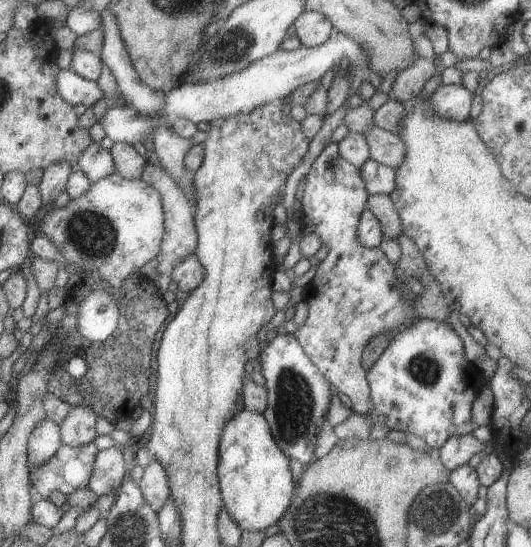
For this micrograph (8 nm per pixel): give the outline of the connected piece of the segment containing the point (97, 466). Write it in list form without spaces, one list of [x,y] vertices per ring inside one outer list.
[[[114,447],[98,450],[93,461],[93,472],[86,487],[97,496],[116,493],[128,473],[120,450]]]

